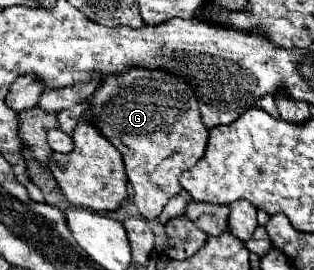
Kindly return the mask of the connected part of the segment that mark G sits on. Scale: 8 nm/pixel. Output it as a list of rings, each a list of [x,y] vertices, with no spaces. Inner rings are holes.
[[[130,67],[128,71],[112,73],[106,75],[102,85],[96,89],[96,93],[82,103],[82,109],[62,109],[58,113],[60,129],[68,135],[74,133],[74,127],[80,121],[80,115],[90,109],[90,117],[96,125],[96,129],[122,153],[124,165],[126,165],[126,175],[128,181],[132,183],[134,189],[134,203],[138,211],[142,213],[144,219],[156,219],[164,205],[176,197],[182,187],[180,187],[180,173],[192,165],[198,163],[198,159],[204,155],[206,141],[208,141],[208,129],[204,127],[200,119],[200,107],[198,99],[192,93],[192,89],[178,79],[176,75],[164,71],[164,69],[140,69],[140,67]]]

